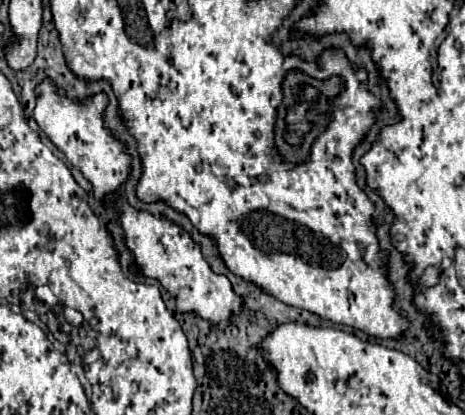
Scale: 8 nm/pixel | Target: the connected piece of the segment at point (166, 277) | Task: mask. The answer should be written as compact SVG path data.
M121 200L119 204L119 222L125 228L125 242L133 250L141 272L149 278L159 280L175 296L179 312L197 312L201 318L225 326L227 316L239 312L241 308L241 298L237 298L237 294L233 292L231 282L225 276L211 272L197 244L189 238L185 230L171 222L159 220L149 212L137 212L125 200Z

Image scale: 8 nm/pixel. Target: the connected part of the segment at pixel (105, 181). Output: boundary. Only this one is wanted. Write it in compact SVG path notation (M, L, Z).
M45 80L37 86L37 106L33 110L33 118L39 128L51 138L51 142L65 152L65 156L75 164L85 178L93 184L95 196L103 198L109 192L115 192L117 186L127 178L129 172L129 156L123 152L123 144L117 142L105 128L101 120L101 112L107 106L107 96L97 94L87 104L73 102L69 98L61 98L53 86L53 82Z

